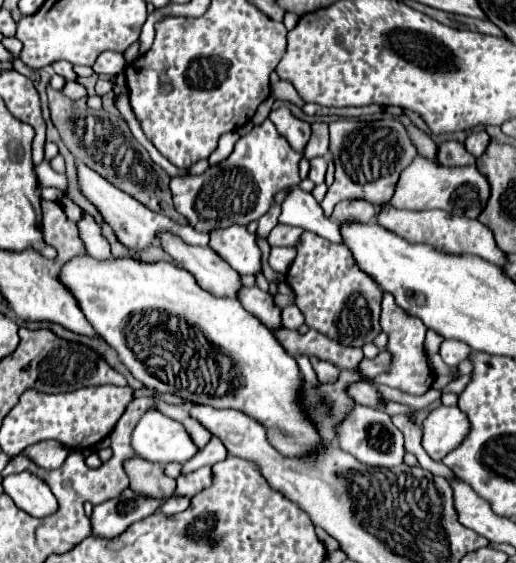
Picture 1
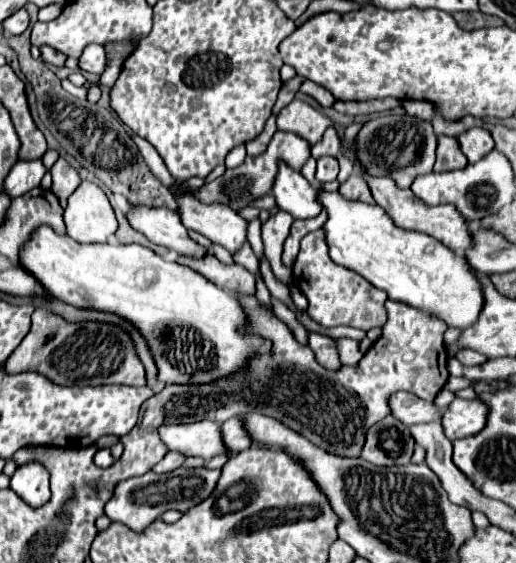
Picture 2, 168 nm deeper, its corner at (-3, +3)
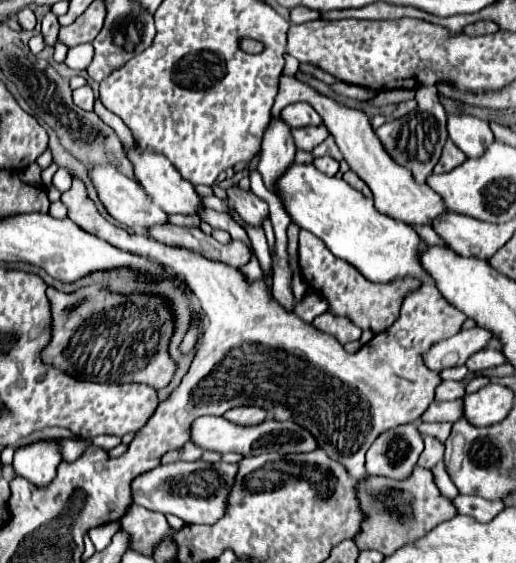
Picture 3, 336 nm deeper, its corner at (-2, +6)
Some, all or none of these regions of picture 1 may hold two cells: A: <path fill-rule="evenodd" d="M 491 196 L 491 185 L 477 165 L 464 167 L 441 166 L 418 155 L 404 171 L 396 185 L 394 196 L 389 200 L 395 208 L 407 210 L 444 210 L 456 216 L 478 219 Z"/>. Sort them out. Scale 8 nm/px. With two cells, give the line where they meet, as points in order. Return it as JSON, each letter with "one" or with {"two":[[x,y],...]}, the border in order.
{"A":"one"}

